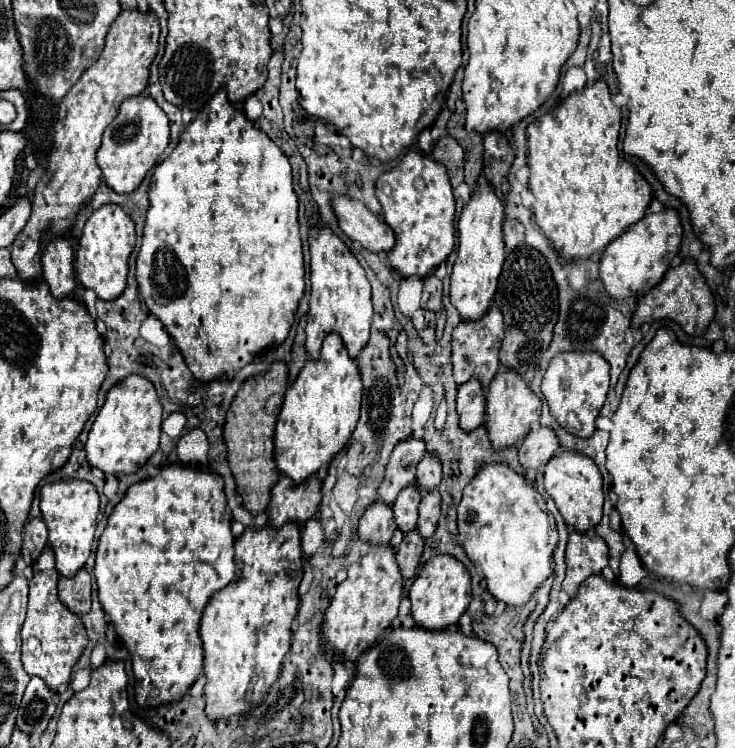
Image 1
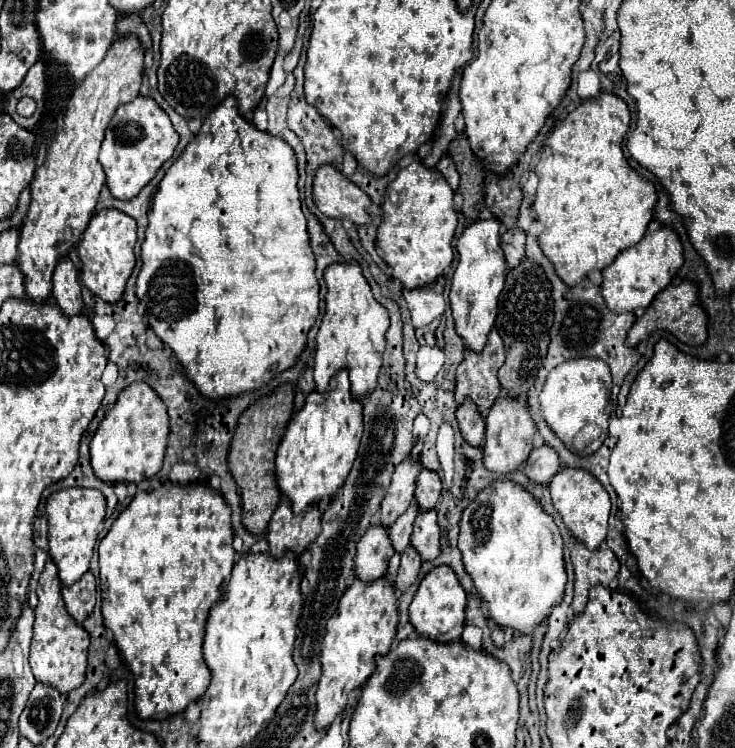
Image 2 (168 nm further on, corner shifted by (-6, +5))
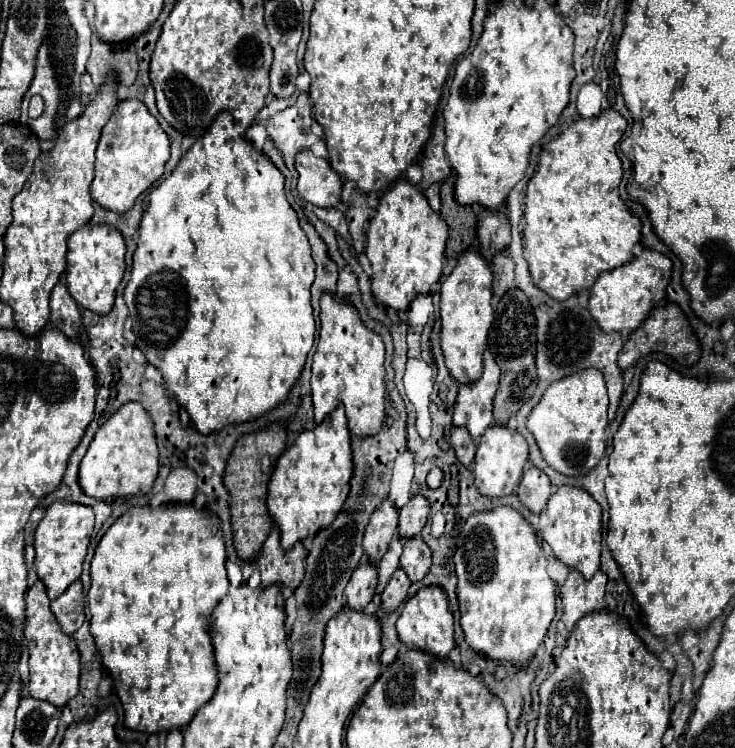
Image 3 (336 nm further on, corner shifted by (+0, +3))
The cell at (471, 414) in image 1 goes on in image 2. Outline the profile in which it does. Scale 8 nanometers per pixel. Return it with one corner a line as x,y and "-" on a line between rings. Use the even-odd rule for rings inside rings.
464,402
456,410
456,420
458,420
458,428
462,432
462,438
470,446
482,446
484,418
478,414
478,410
474,410
474,406
470,406
470,402

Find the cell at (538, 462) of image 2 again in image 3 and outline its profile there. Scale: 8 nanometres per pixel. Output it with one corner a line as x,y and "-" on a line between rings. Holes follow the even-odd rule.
526,464
522,482
516,492
526,508
530,508
532,512
542,512
548,502
548,496
552,494
552,484
548,476
540,472
540,468
536,468
534,464

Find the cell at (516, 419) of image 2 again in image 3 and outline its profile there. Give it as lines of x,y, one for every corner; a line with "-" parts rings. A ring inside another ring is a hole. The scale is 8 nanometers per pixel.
492,424
492,428
488,428
488,432
480,438
476,458
472,462
476,488
486,496
506,496
516,492
526,460
528,460
528,444
524,436
520,436
520,432
510,430
504,424

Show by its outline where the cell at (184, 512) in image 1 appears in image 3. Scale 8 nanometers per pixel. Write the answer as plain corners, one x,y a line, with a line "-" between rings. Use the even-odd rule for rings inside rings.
162,504
158,508
152,506
132,506
128,512
124,512
102,536
102,540
98,542
96,550
94,550
94,558
92,558
92,568
90,568
90,576
92,576
92,586
90,586
90,594
88,594
88,602
90,602
90,632
94,636
96,648
102,654
102,662
106,666
106,670
110,672
112,680
114,680
114,688
116,694
122,700
124,706
124,724
126,728
132,730
140,730
140,732
162,732
162,730
172,730
172,728
182,728
186,726
194,714
198,712
198,708
202,708
216,692
218,686
218,672
216,672
216,664
214,664
214,654
212,654
212,642
208,636
208,626
210,626
210,614
216,608
216,604
226,596
228,592
228,578
226,578
226,550
224,550
224,536
222,536
222,528
220,528
220,518
208,510
198,510
194,504

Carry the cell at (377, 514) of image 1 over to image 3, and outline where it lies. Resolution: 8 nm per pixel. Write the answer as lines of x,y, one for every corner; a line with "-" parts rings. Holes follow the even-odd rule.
364,560
354,568
352,578
344,590
346,604
354,610
364,610
366,604
376,594
376,586
378,586
378,566
368,564
368,560

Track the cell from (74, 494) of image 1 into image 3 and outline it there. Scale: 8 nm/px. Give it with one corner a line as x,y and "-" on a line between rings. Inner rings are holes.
54,500
36,528
36,572
38,578
46,584
50,600
58,598
74,580
80,578
82,562
90,544
94,530
94,510
84,504
70,504
64,500

